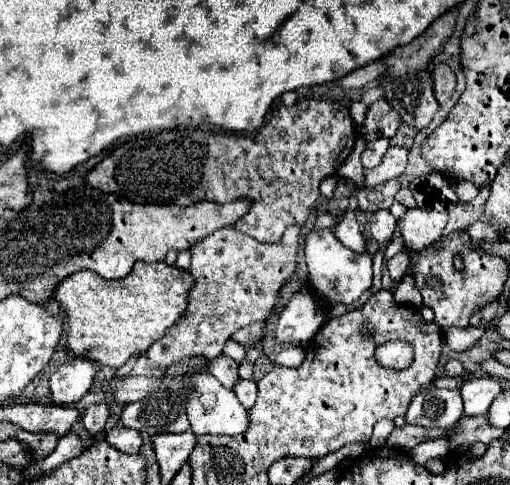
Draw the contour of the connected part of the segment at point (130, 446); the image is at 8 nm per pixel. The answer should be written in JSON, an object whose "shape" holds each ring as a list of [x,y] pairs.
{"shape":[[[121,425],[107,431],[107,443],[111,443],[113,447],[117,447],[123,453],[139,453],[143,447],[141,435],[133,429],[125,429]]]}

